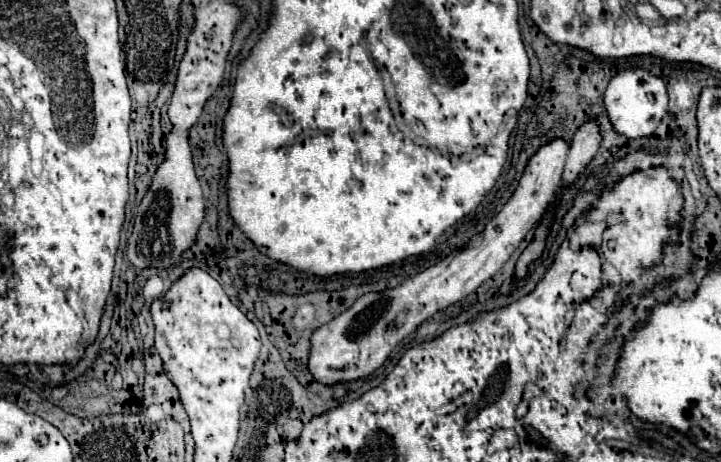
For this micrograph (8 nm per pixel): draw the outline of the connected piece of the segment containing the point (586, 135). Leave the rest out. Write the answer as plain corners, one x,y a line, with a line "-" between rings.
596,119
586,121
574,133
574,139
572,139
572,145
568,151
568,161
566,161
564,175
562,175
564,185
570,185
576,181
576,177
586,169
586,165
598,153
600,143
602,143
602,135
600,135
600,125

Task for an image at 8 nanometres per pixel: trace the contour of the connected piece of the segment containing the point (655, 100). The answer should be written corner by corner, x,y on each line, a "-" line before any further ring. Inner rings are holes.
626,69
626,71
616,73
610,79
608,89
604,93
604,105
606,105
608,117
610,117
610,121
618,133
626,135
628,139
652,135
654,129
658,127
658,123
662,121
662,117
666,115
666,109
668,109
666,85
660,77
656,77
650,71

